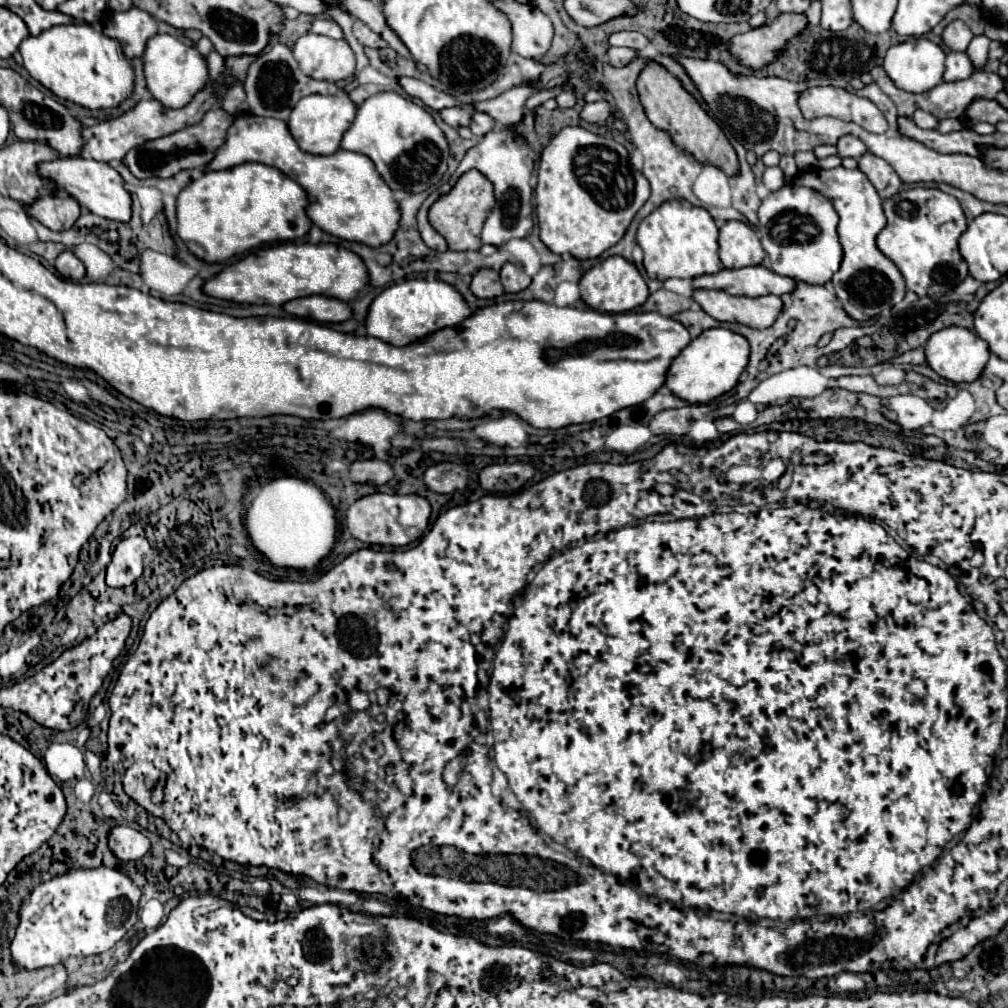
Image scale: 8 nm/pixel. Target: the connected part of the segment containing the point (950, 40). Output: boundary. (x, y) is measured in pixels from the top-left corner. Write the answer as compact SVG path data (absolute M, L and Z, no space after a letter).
M960 20L950 22L950 24L944 28L944 32L942 32L942 42L944 42L950 50L954 50L954 52L964 52L964 50L968 48L968 44L970 44L972 38L974 38L972 30L970 30L964 22L960 22Z

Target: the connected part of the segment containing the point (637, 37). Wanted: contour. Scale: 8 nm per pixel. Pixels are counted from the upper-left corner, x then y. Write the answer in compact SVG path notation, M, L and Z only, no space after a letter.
M616 32L614 36L610 36L610 44L612 46L626 46L632 50L642 50L644 46L648 46L648 38L642 36L640 32Z

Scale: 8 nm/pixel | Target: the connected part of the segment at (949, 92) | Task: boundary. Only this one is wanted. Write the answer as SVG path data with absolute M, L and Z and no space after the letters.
M882 66L872 68L870 74L872 74L874 82L880 86L880 90L882 90L886 96L892 98L892 102L894 102L896 108L898 108L898 114L902 114L902 116L912 116L914 110L916 110L916 106L918 106L920 110L930 112L930 114L932 114L934 118L938 118L938 120L944 120L944 118L962 118L962 116L964 116L964 110L966 110L966 104L970 104L970 100L974 100L974 98L978 98L978 96L992 100L992 98L996 98L996 92L1000 92L1000 90L1004 88L1004 82L1002 82L1002 78L1000 78L998 74L994 74L994 72L984 72L984 70L982 70L982 72L980 72L980 70L974 70L974 74L972 74L970 78L960 80L960 82L940 82L938 86L934 86L932 90L928 90L928 92L924 92L924 94L910 94L910 92L904 92L904 90L896 88L894 82L892 82L892 80L886 76L886 72L882 70Z

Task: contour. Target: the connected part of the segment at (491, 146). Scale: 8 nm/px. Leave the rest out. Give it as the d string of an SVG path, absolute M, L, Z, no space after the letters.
M496 130L496 132L488 132L482 142L478 142L474 148L470 148L466 152L466 156L462 158L462 162L458 164L458 168L454 170L454 174L450 176L450 180L442 186L438 186L420 206L418 214L416 214L416 220L418 220L418 230L420 230L420 236L424 240L424 244L436 252L444 252L448 246L446 246L446 240L434 232L434 228L430 228L428 224L428 218L426 218L426 212L430 208L430 204L442 196L442 192L448 192L458 176L470 168L478 168L484 176L488 176L488 180L492 180L494 184L494 194L496 194L496 206L492 208L488 220L484 222L484 228L482 228L482 244L492 244L492 246L504 246L508 240L512 238L524 238L530 234L534 222L532 222L532 204L530 204L530 198L532 198L532 188L530 188L530 176L532 176L532 170L534 170L534 160L530 158L530 146L522 140L516 142L514 138L514 132L512 130Z

